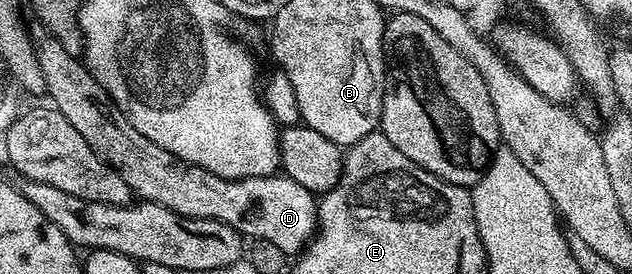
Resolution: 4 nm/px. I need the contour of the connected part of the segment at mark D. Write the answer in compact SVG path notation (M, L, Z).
M51 37L37 38L34 46L42 69L43 90L48 91L51 106L78 129L82 141L106 165L110 165L126 181L133 196L157 203L191 219L217 219L230 225L248 239L274 241L285 256L292 257L304 250L316 234L318 199L298 181L283 173L227 179L218 177L193 163L176 159L162 145L154 145L150 137L142 137L134 125L118 109L118 105L98 85L98 81L77 56L62 49L62 41Z

